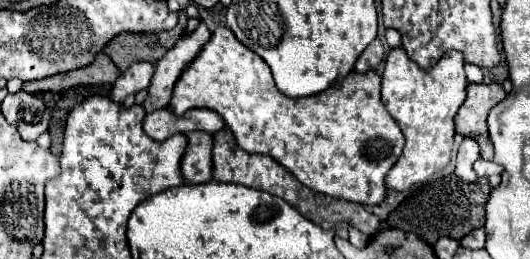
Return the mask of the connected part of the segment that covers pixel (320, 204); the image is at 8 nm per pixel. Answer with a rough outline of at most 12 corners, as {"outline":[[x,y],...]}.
{"outline":[[229,128],[213,136],[213,180],[287,200],[333,230],[347,220],[373,236],[381,222],[363,204],[303,186],[271,156],[249,154]]}

